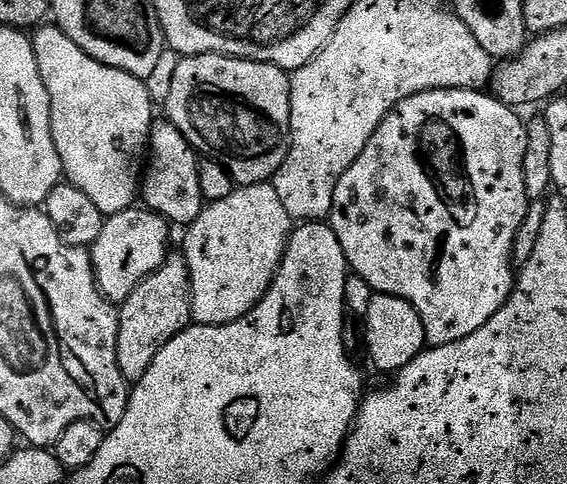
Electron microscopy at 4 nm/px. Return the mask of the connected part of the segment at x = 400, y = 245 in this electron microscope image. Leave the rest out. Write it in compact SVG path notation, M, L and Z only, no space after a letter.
M437 88L418 92L412 98L397 104L384 117L371 140L364 146L363 152L352 162L352 166L349 166L335 188L328 223L336 238L340 238L349 271L364 278L364 282L368 282L375 293L404 298L412 305L416 314L420 314L420 322L424 322L426 342L431 348L455 344L468 338L468 334L476 334L476 330L480 330L480 326L484 326L484 322L488 322L488 318L492 318L492 314L496 314L496 310L504 306L504 302L510 297L510 291L514 289L514 240L528 215L528 201L524 190L524 154L528 148L528 138L526 124L518 115L510 105L500 102L486 90Z

